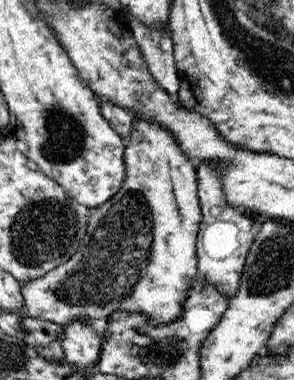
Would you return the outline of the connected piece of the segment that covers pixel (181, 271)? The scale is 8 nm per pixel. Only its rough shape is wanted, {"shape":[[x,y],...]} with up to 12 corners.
{"shape":[[133,115],[126,179],[26,316],[182,318],[197,168]]}

